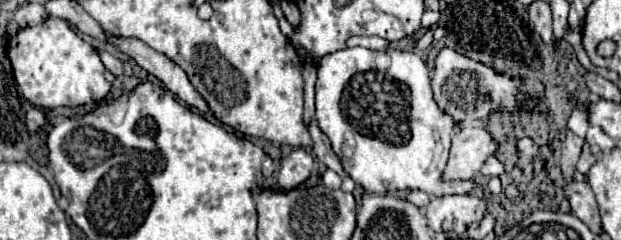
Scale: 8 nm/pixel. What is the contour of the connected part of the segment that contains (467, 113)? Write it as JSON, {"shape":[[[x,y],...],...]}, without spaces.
{"shape":[[[449,47],[439,49],[435,57],[435,67],[433,67],[433,77],[431,77],[431,87],[437,105],[441,107],[443,113],[451,115],[455,123],[461,123],[465,119],[489,119],[491,113],[495,111],[509,111],[517,113],[521,105],[529,103],[531,97],[523,95],[521,89],[521,79],[511,77],[507,73],[499,73],[489,65],[483,65],[467,55],[461,55]]]}

